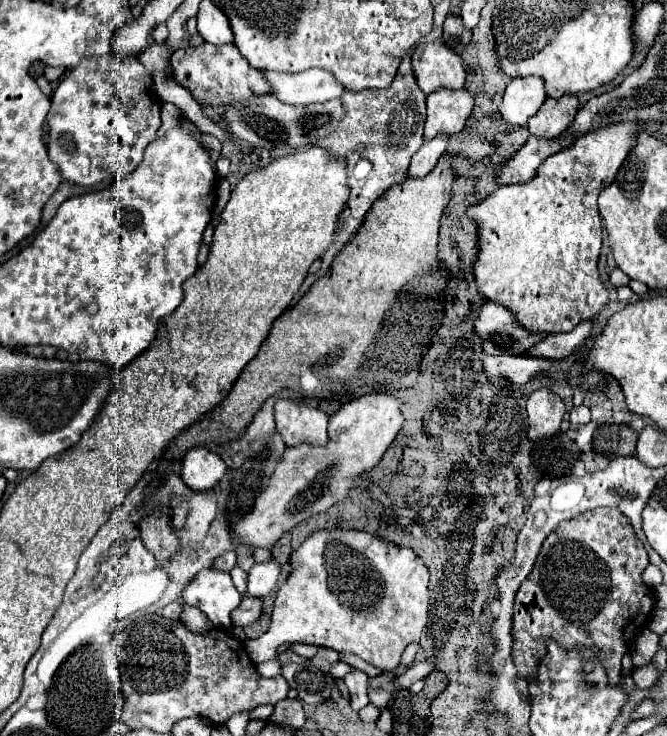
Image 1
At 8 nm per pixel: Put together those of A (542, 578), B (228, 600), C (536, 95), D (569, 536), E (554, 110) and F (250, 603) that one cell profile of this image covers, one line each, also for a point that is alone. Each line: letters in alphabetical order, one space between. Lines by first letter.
A D
B
C
E
F

